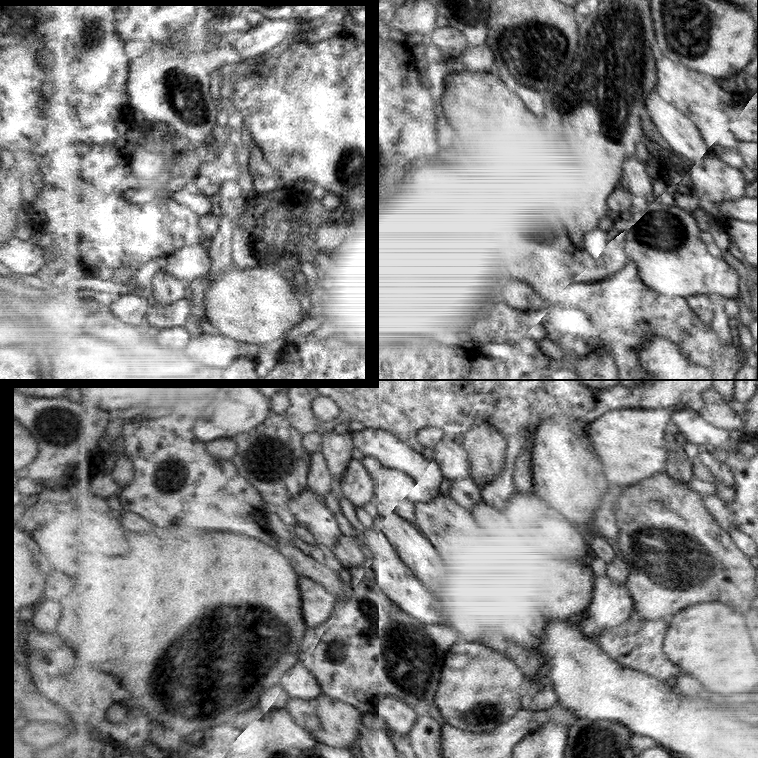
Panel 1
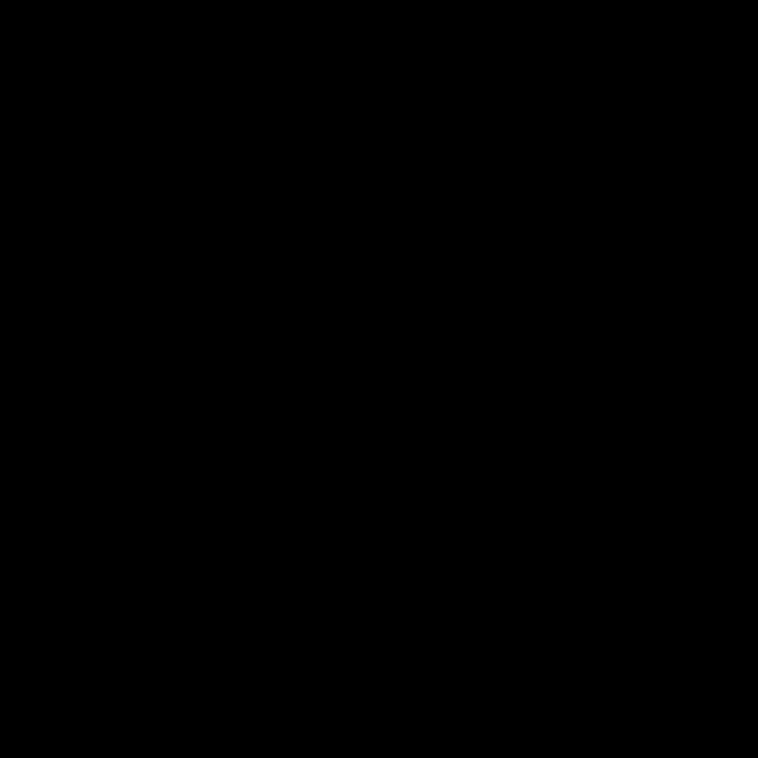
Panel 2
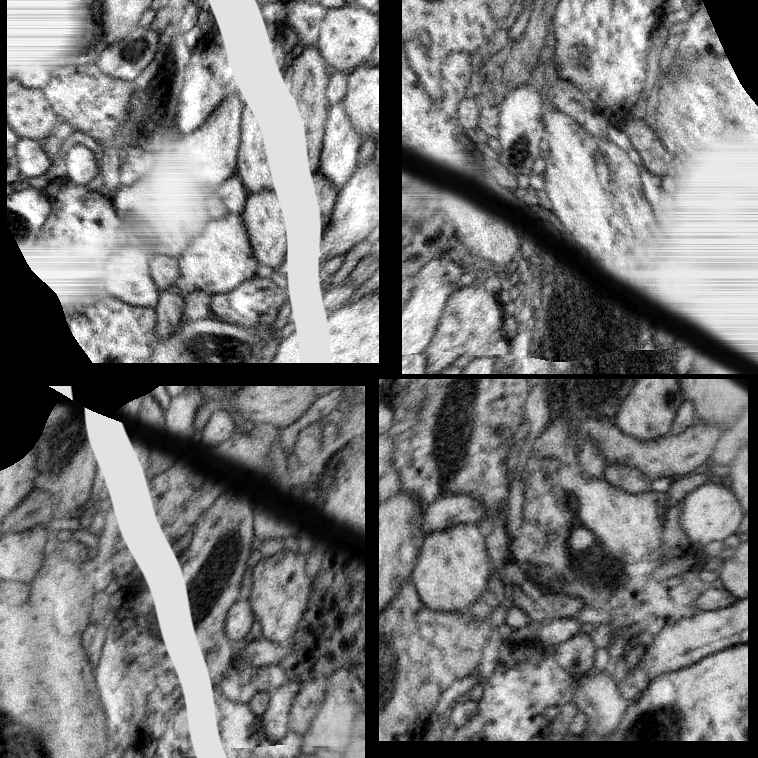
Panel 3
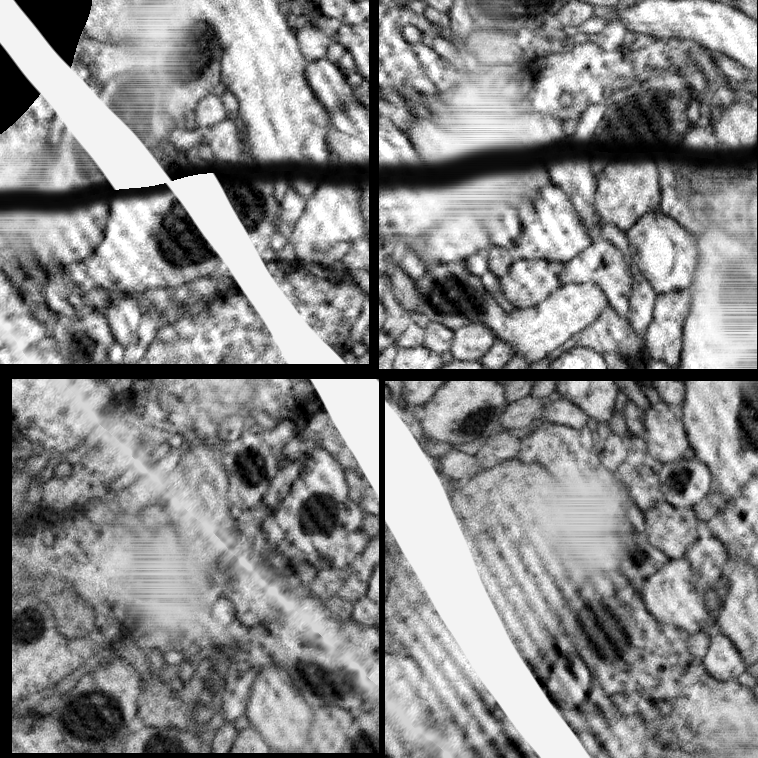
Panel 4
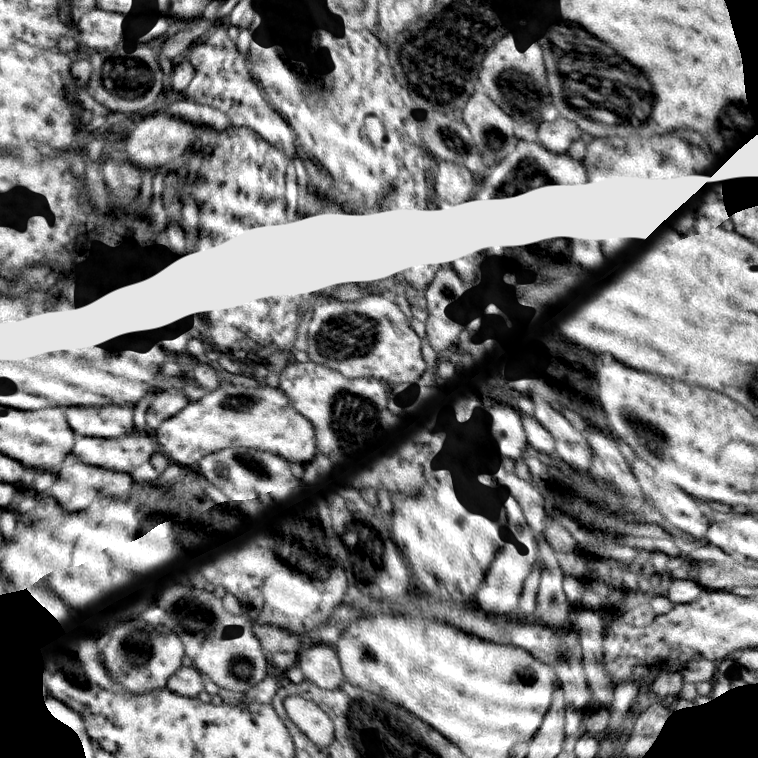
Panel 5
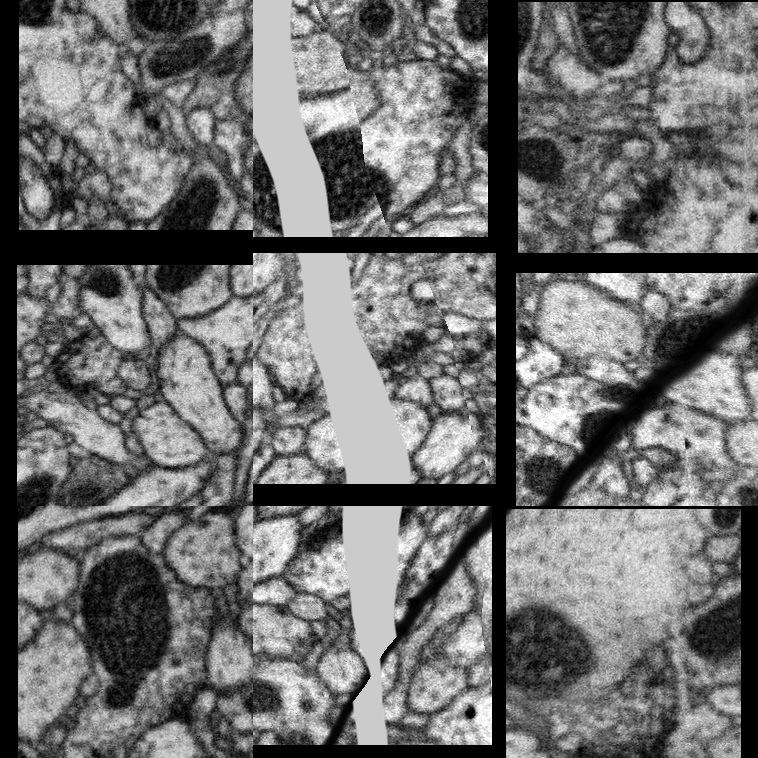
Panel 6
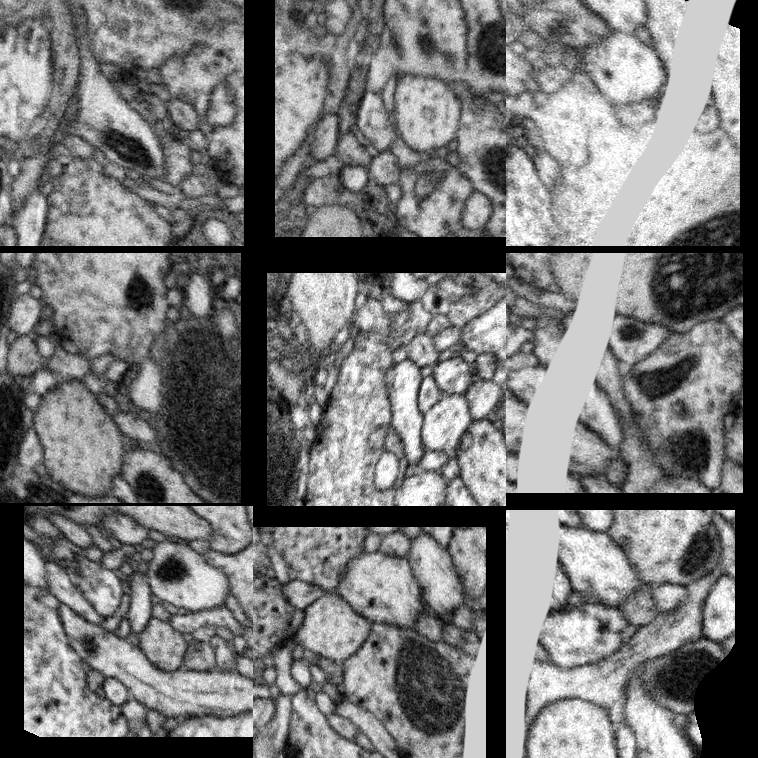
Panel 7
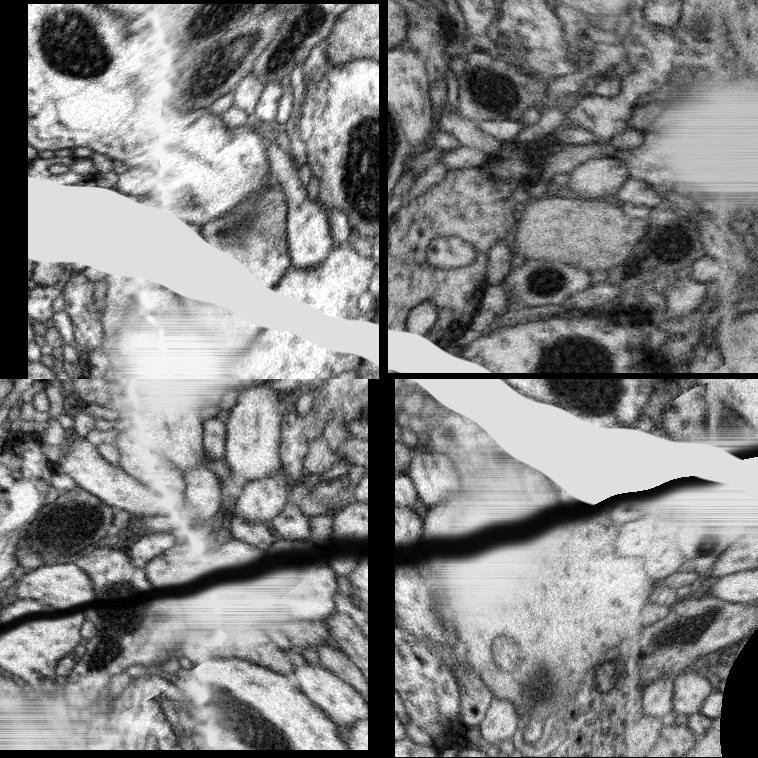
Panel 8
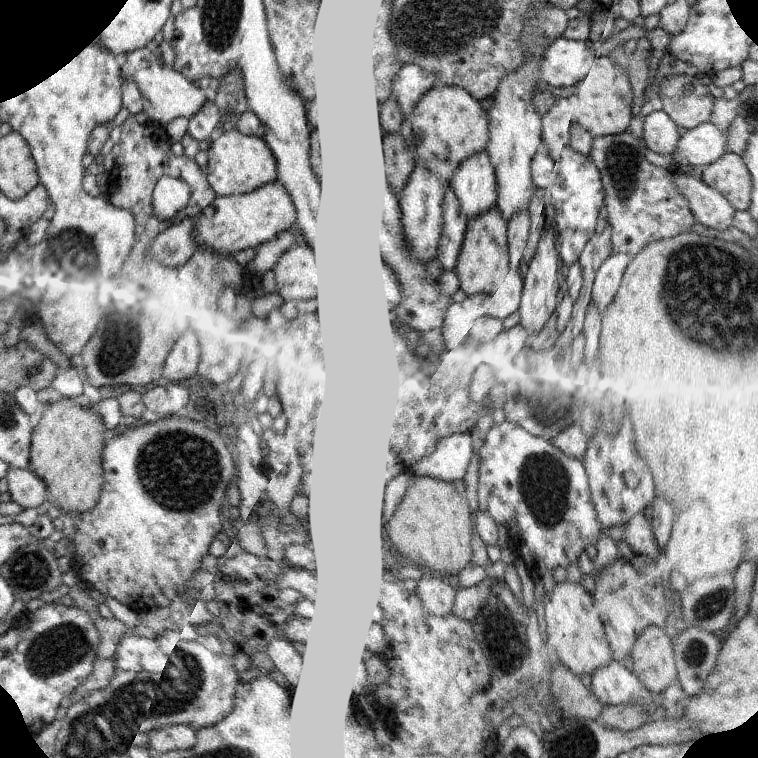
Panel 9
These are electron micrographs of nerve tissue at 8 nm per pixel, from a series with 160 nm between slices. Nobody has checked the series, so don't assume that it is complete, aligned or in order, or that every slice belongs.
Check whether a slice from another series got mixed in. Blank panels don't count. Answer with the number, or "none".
5

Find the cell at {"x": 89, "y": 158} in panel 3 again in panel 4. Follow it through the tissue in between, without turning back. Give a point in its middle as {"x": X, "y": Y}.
{"x": 666, "y": 435}

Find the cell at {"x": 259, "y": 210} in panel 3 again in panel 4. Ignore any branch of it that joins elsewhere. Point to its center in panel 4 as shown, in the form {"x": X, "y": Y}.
{"x": 631, "y": 185}

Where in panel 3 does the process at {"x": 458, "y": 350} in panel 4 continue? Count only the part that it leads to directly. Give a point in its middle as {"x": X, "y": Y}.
{"x": 348, "y": 37}

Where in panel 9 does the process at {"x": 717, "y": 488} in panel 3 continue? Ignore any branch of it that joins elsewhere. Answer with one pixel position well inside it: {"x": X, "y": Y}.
{"x": 58, "y": 102}

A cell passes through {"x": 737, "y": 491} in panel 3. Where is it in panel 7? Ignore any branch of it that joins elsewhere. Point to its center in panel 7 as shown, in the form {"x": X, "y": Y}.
{"x": 140, "y": 612}

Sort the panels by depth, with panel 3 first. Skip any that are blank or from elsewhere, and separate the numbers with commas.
3, 7, 1, 9, 6, 8, 4

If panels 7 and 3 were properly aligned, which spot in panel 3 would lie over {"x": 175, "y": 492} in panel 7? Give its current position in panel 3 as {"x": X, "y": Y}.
{"x": 642, "y": 395}

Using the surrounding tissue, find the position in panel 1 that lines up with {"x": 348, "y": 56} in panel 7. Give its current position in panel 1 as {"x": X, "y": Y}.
{"x": 72, "y": 278}

